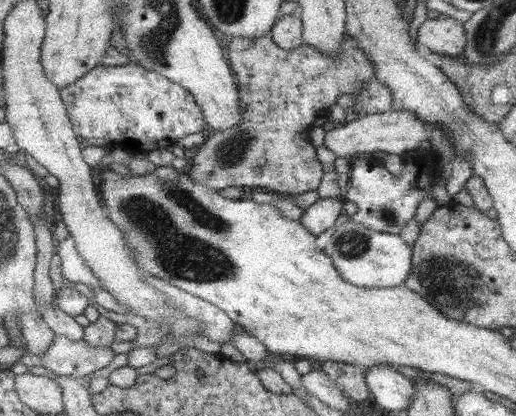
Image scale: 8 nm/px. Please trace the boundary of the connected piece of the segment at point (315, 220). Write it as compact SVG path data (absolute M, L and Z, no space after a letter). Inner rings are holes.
M338 198L318 199L309 206L302 215L300 222L307 226L313 234L321 235L327 229L336 227L337 219L344 214L343 203Z

